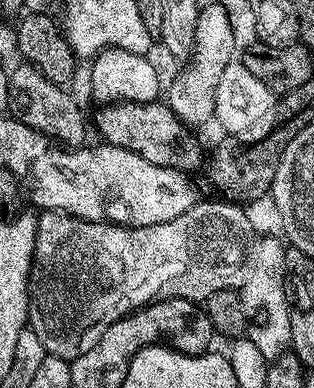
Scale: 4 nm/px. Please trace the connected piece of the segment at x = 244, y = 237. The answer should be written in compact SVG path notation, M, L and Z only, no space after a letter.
M218 199L220 200L210 200L207 204L197 202L186 213L176 216L173 220L164 223L146 224L142 228L122 227L121 224L109 222L79 220L66 212L43 211L38 216L38 233L34 243L34 264L30 267L30 315L28 326L34 331L36 338L40 338L40 342L44 342L44 350L49 355L59 356L68 361L76 359L80 354L92 350L92 346L96 346L96 342L100 342L100 338L108 326L112 326L120 318L124 318L130 312L133 312L135 308L143 308L145 304L159 299L165 293L162 291L173 280L186 279L187 292L185 293L189 296L189 299L195 302L206 301L209 296L216 294L216 290L237 289L244 279L244 273L247 271L250 253L253 252L256 243L256 235L254 236L254 228L250 225L245 210L237 208L237 206L242 206L234 202L225 204L225 199Z

